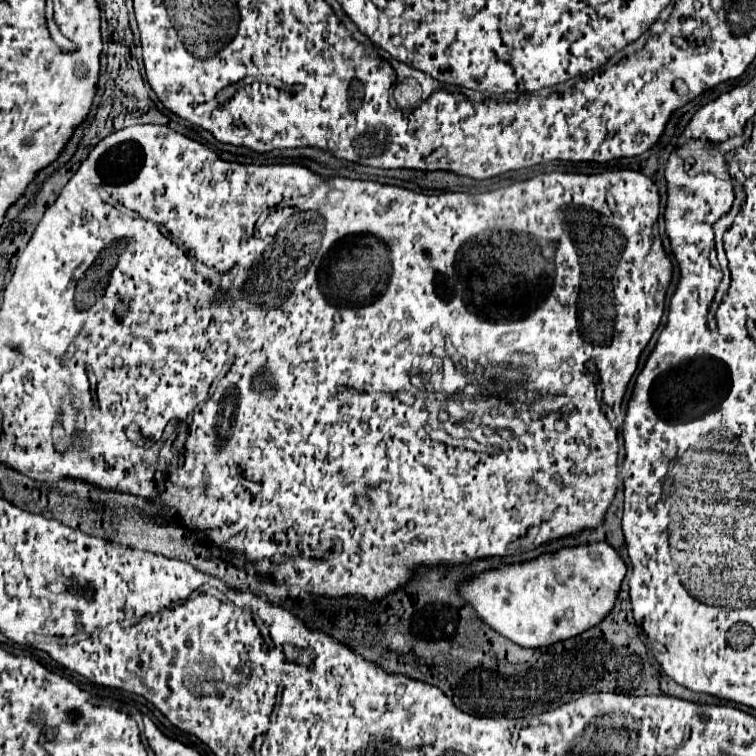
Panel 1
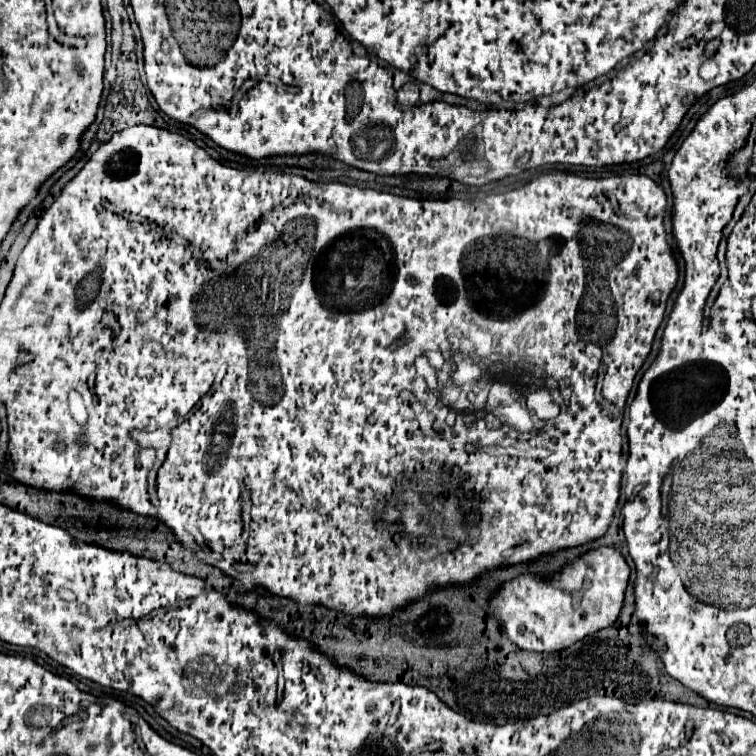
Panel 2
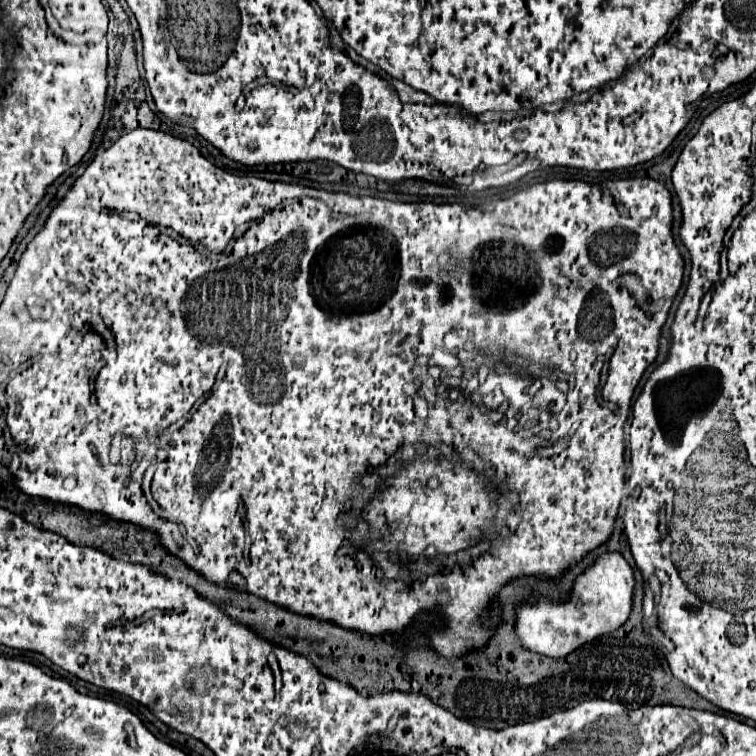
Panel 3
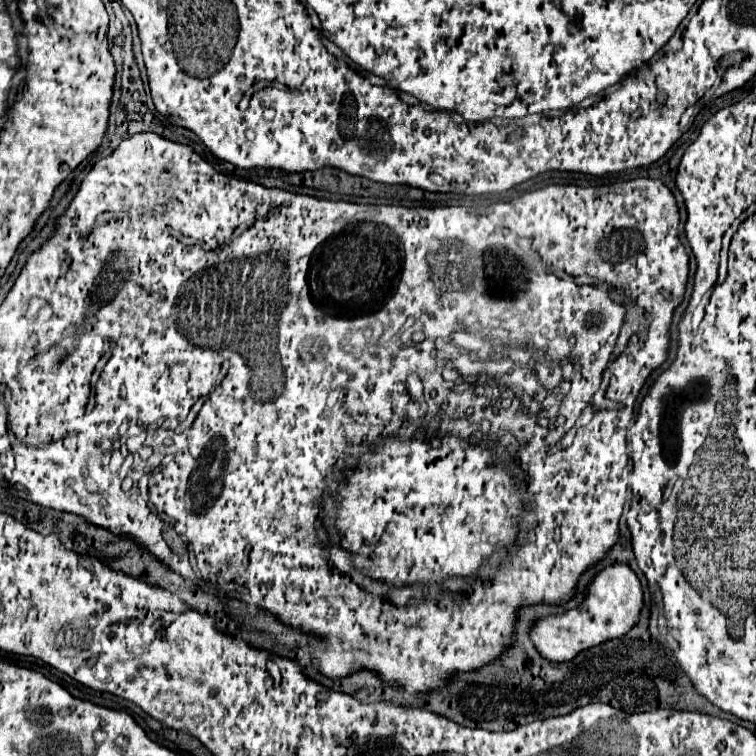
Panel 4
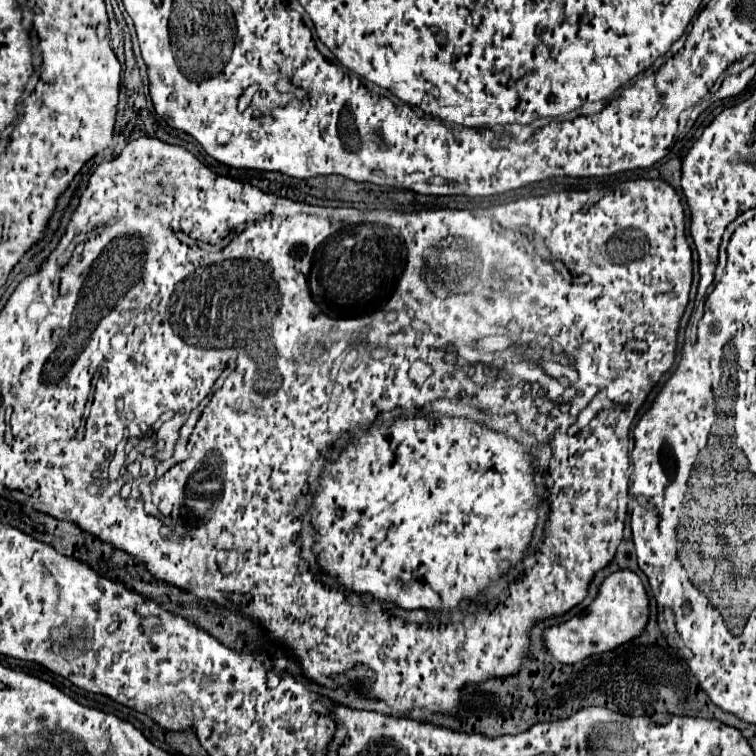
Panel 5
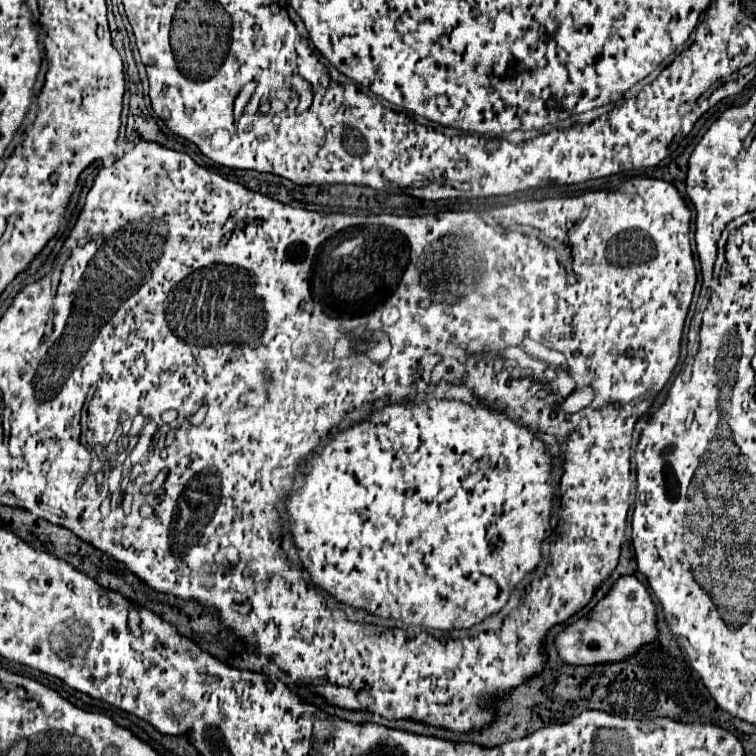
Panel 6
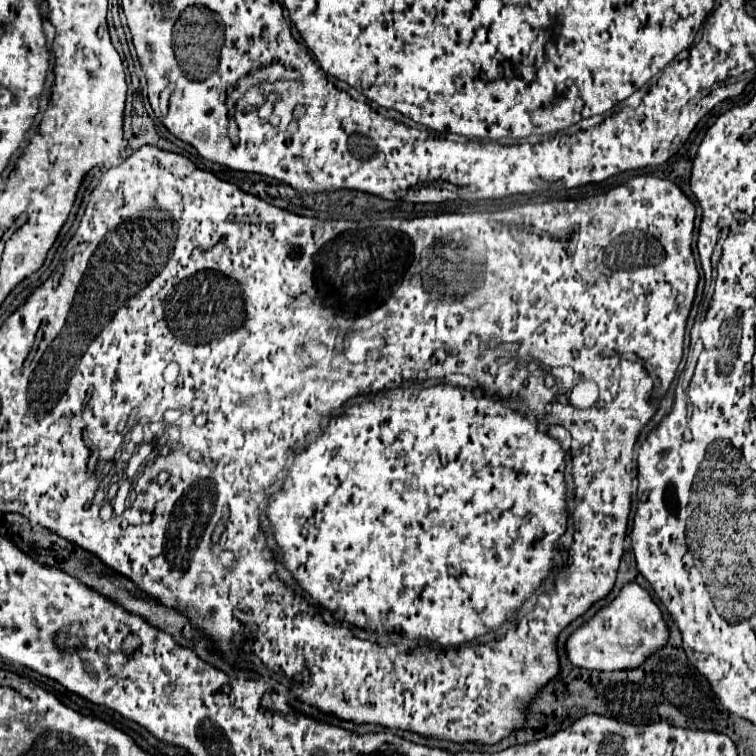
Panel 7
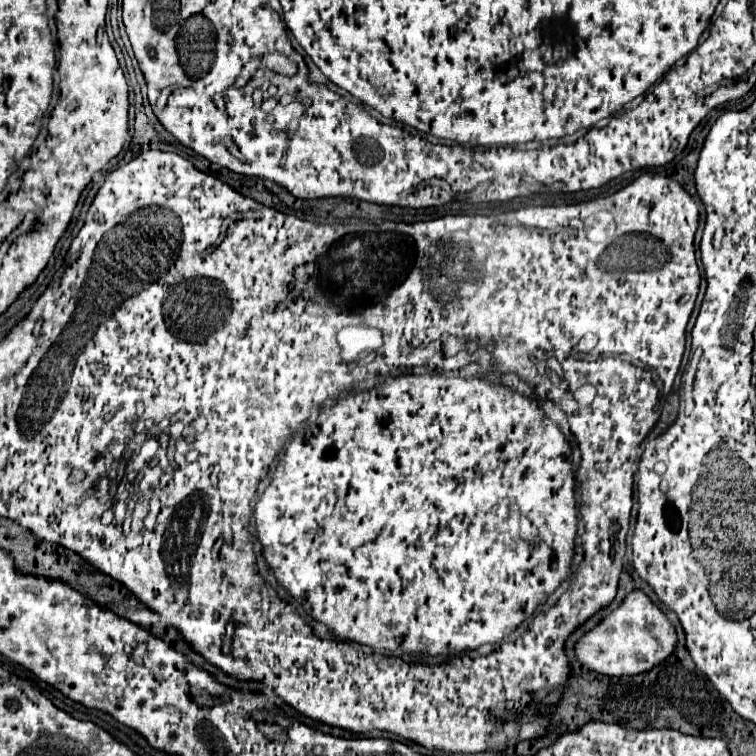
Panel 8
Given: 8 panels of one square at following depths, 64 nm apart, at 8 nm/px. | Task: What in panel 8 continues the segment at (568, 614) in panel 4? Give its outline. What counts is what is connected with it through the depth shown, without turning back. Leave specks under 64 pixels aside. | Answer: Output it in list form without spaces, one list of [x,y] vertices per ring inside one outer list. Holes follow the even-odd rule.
[[[632,590],[610,616],[602,618],[576,644],[574,654],[582,666],[606,676],[632,676],[648,672],[666,660],[676,646],[676,632],[662,610],[642,592]]]

